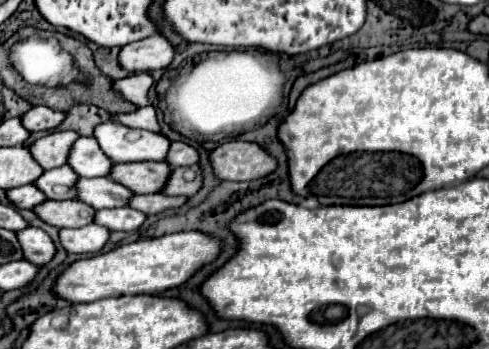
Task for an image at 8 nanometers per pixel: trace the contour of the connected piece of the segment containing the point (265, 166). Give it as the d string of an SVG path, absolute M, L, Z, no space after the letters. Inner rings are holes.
M225 142L209 152L213 172L219 180L257 180L277 168L273 156L253 142Z

